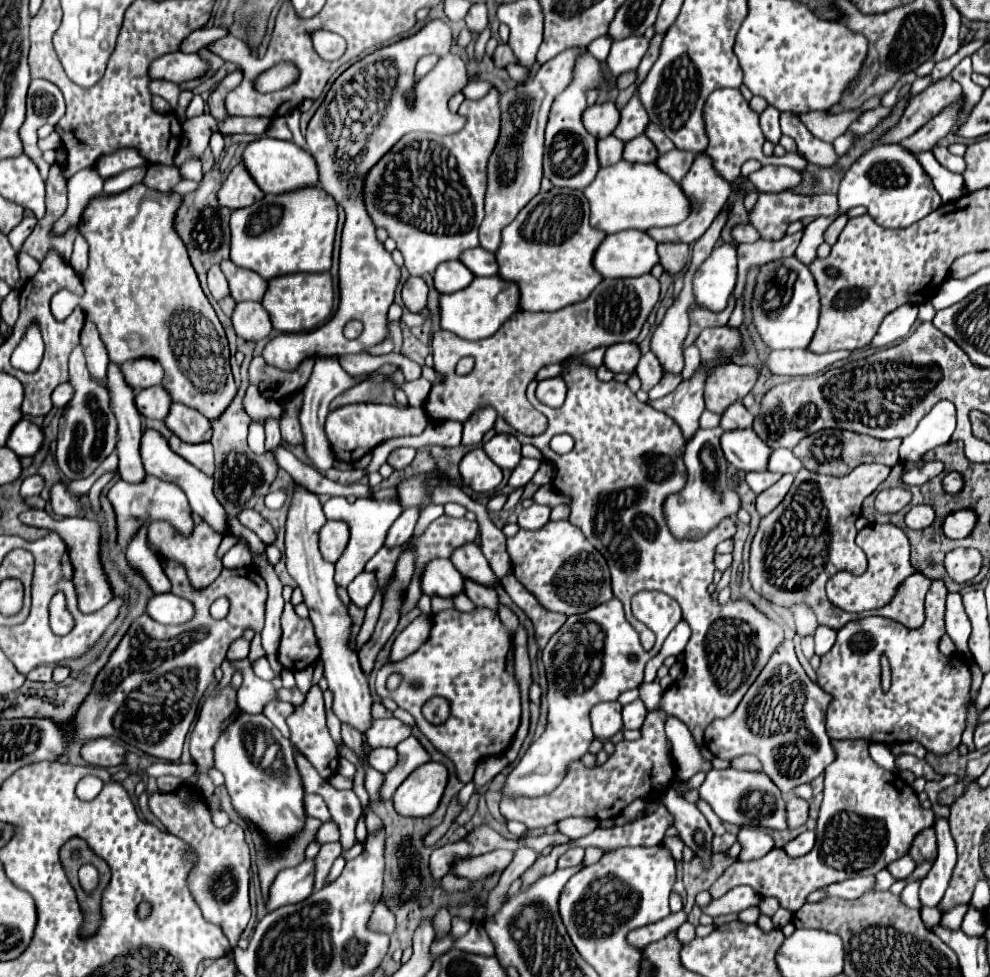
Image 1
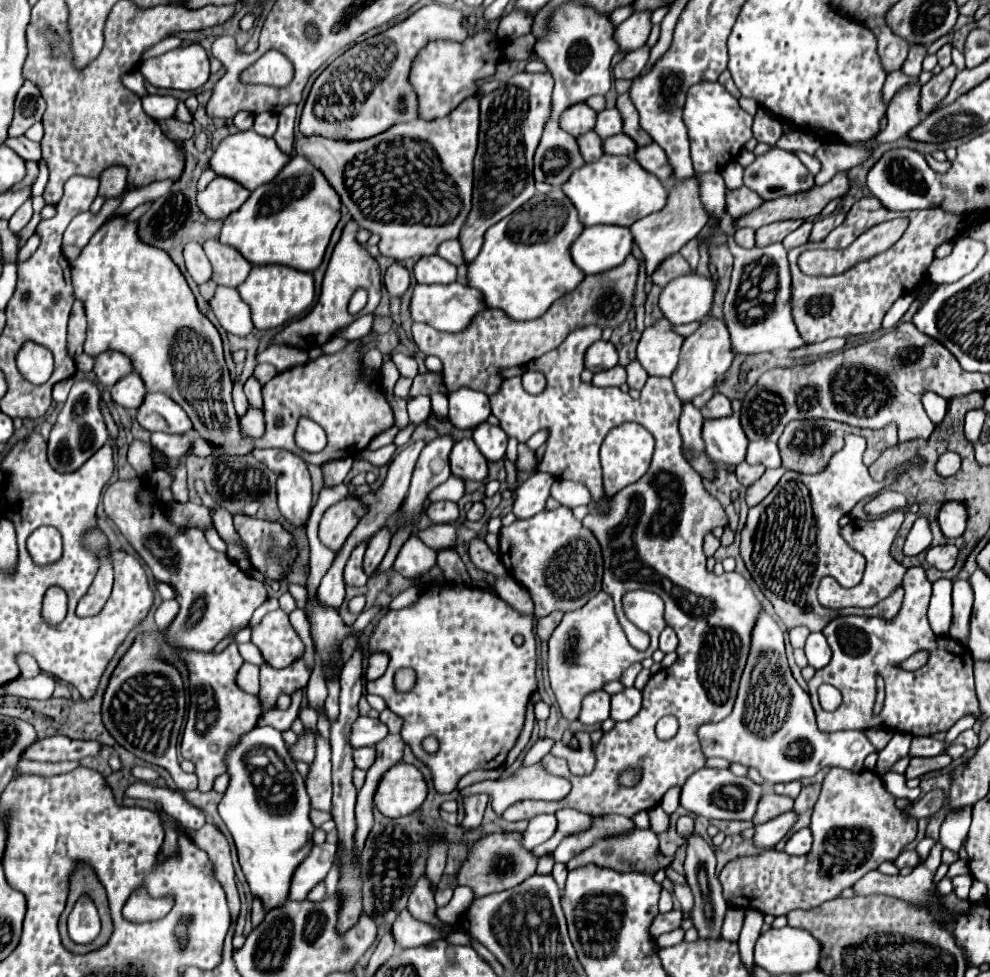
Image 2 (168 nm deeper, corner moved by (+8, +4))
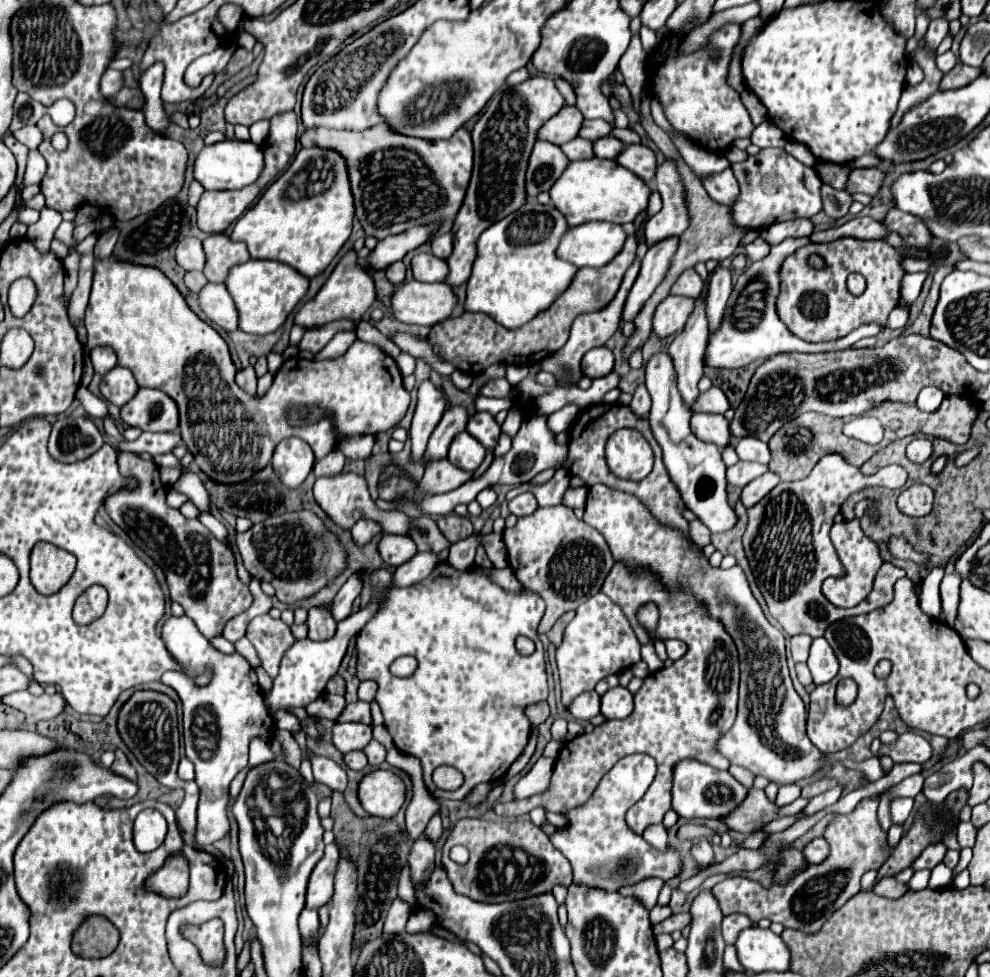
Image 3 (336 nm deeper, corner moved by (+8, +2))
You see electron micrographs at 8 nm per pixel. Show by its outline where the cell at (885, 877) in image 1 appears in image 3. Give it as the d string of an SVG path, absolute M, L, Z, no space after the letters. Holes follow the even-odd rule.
M882 879L876 887L874 887L874 893L882 895L882 897L890 897L890 899L900 899L900 895L904 895L904 891L908 891L908 885L902 885L898 883L896 879Z

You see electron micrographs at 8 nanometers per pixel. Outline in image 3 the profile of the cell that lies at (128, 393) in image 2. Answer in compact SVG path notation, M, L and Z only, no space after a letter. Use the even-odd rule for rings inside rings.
M116 365L112 371L108 371L108 375L102 377L100 381L100 393L104 395L106 401L122 407L124 403L128 403L138 391L138 383L132 375L132 371Z

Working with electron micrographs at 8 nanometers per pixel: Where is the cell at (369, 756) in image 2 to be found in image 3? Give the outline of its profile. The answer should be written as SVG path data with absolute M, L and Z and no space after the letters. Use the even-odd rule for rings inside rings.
M350 751L350 753L342 755L342 759L344 759L344 763L346 763L348 769L356 769L356 771L364 769L368 765L364 751Z

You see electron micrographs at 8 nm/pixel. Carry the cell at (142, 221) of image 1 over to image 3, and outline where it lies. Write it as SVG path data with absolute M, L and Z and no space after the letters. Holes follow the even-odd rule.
M114 257L96 259L94 283L90 293L88 311L85 311L87 342L84 345L85 357L98 345L108 345L118 355L118 365L130 369L140 387L152 387L164 391L172 397L180 411L180 435L186 443L188 451L194 455L196 465L216 483L240 483L250 479L254 473L264 469L274 453L274 447L286 437L304 439L316 459L324 457L332 449L336 449L336 433L328 419L322 419L304 427L290 427L286 419L286 411L300 405L322 405L336 413L336 421L340 433L346 435L364 435L364 433L380 433L388 431L400 423L410 405L410 393L402 385L402 375L396 367L396 361L386 355L380 347L356 339L344 357L332 361L310 361L302 357L286 359L280 371L274 377L266 395L256 397L244 393L236 381L236 367L232 363L226 341L196 313L190 311L180 291L172 285L170 279L162 275L162 271L154 267L138 267L130 263L120 263Z

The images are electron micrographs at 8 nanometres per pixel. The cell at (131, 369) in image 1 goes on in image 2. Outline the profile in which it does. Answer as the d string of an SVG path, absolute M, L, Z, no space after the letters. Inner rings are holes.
M108 351L108 353L100 353L96 357L94 371L96 371L98 381L102 385L112 387L112 385L116 385L116 381L120 381L120 377L126 377L134 369L132 369L132 361L128 361L126 355L116 353L116 351Z

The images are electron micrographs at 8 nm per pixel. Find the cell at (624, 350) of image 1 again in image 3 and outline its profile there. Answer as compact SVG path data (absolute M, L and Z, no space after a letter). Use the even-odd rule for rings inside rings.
M594 347L582 357L582 375L590 379L598 379L608 375L614 369L614 355L606 347Z

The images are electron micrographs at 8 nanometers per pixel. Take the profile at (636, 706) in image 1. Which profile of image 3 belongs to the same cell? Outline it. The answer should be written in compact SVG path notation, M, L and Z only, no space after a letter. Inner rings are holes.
M612 687L600 697L600 713L606 719L624 719L632 713L634 699L626 687Z

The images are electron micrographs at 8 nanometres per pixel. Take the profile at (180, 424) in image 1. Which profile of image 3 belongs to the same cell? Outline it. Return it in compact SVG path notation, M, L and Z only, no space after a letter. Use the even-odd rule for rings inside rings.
M138 389L136 395L120 407L120 417L126 425L150 433L178 429L178 407L158 389Z

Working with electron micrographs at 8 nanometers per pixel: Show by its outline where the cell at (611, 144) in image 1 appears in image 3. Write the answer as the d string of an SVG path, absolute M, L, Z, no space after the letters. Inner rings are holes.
M576 137L568 143L564 143L560 147L564 151L564 155L570 159L570 161L578 161L578 159L592 159L594 153L592 153L592 143L588 139L582 139L582 137Z

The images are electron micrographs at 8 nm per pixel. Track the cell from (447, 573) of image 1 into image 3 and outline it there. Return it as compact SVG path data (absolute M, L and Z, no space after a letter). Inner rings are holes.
M382 535L378 543L378 553L390 567L406 563L412 555L416 555L416 551L418 549L408 535Z

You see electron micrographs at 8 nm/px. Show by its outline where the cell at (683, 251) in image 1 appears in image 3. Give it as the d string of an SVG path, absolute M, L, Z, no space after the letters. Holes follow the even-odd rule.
M688 269L680 275L680 279L672 287L672 295L682 295L682 297L692 297L696 299L700 295L700 275L694 269Z

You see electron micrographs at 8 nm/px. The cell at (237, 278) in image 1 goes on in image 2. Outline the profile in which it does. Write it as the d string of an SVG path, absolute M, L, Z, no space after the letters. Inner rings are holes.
M206 241L204 251L212 263L214 275L212 279L224 287L240 287L248 279L248 271L252 265L228 245L220 245L220 241Z

